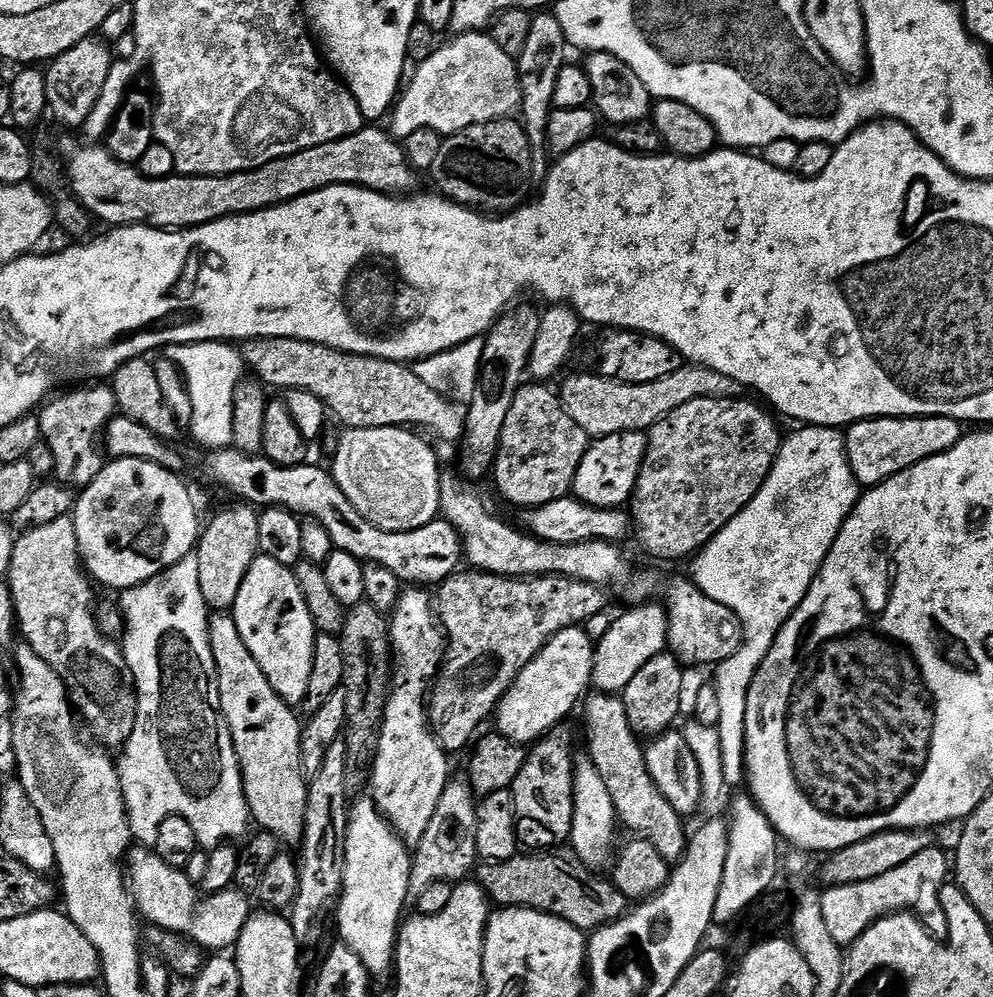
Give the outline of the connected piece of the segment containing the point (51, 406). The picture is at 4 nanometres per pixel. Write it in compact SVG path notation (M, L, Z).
M104 382L61 391L39 409L41 437L54 454L55 479L65 488L83 490L94 482L94 478L98 478L106 463L106 456L102 451L104 429L117 412L111 387Z

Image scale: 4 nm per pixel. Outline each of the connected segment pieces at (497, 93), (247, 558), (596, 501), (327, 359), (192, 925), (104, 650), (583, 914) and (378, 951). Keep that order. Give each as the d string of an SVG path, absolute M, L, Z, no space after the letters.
M483 31L466 32L452 39L456 40L450 41L449 44L441 43L432 56L415 65L416 73L413 74L412 81L410 76L406 87L391 109L390 132L397 141L403 142L408 135L423 128L434 130L442 137L453 136L456 132L466 130L475 124L511 117L519 109L520 70L514 57L506 54L506 50L502 50L502 46L498 46L498 42L494 42L491 35Z
M232 502L212 521L203 525L200 539L194 549L198 558L198 583L202 586L202 598L212 610L231 610L236 604L238 590L250 570L250 566L261 555L259 548L259 520L257 509L251 504Z
M623 432L593 439L578 466L578 474L574 474L571 495L595 508L623 509L636 489L647 449L648 438L642 432Z
M298 339L245 340L242 355L245 365L256 371L253 372L255 379L261 384L269 389L280 388L282 392L305 389L319 397L347 429L429 426L440 439L450 444L457 445L464 437L467 407L429 388L405 364L351 355Z
M135 847L126 860L126 883L132 900L136 904L137 911L148 920L148 924L155 928L161 928L165 932L174 932L177 935L189 939L192 943L200 945L201 949L210 952L220 952L235 947L238 938L241 936L245 923L252 913L247 896L243 891L236 888L229 888L220 892L213 892L198 903L200 897L197 885L190 881L183 869L174 868L164 862L151 849Z
M66 515L55 522L46 522L46 526L17 535L6 583L12 591L16 623L19 635L24 635L23 643L64 679L71 703L78 709L82 720L84 715L85 722L100 735L99 743L109 749L123 749L136 725L136 683L124 661L121 645L101 630L97 609L92 609L94 584L80 558L75 519Z
M518 854L509 860L503 860L497 864L484 862L479 865L480 877L478 883L484 889L489 901L501 909L506 908L532 908L535 912L544 912L547 916L553 916L559 920L570 922L570 926L580 929L588 934L598 928L604 928L608 924L624 916L629 911L630 901L621 890L618 890L611 879L599 880L597 873L580 861L575 855L548 856L552 854L540 854L544 856L524 856Z
M360 798L348 814L348 837L344 843L344 886L335 905L339 939L365 964L369 973L393 967L396 937L405 915L413 857L409 845L400 839L370 798Z

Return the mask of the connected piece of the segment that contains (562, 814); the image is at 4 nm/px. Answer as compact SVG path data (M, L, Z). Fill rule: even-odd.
M545 738L529 751L518 778L510 789L515 815L521 821L529 820L538 827L532 832L532 840L548 850L555 840L567 841L572 826L572 779L574 755L560 740Z

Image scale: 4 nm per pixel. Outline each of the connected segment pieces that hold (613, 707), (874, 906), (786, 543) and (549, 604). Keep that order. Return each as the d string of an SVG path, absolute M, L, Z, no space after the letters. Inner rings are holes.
M592 694L583 701L582 712L583 708L584 720L588 723L586 752L610 790L617 821L623 827L625 824L633 837L650 842L650 846L654 846L664 860L670 864L677 863L687 848L685 821L663 797L647 772L645 745L632 732L621 697L616 694Z
M933 846L922 850L922 854L914 854L914 858L910 858L910 862L897 866L895 870L890 870L886 874L878 874L878 878L870 878L870 882L854 882L837 888L829 887L821 898L822 917L826 920L826 927L830 930L834 942L841 946L851 946L866 929L884 919L885 916L895 916L897 912L907 912L909 910L916 914L925 914L924 912L939 913L940 892L946 887L949 880L949 853L947 856L939 846Z
M815 426L797 427L792 437L785 439L780 445L774 466L762 482L762 490L754 494L754 498L740 511L730 518L726 526L710 543L700 549L695 557L691 575L697 588L714 602L722 602L744 624L744 645L730 658L726 658L715 669L716 688L721 718L718 729L721 736L722 758L724 759L724 776L728 786L743 785L746 780L744 770L744 743L746 742L746 698L750 690L750 682L762 666L770 646L774 646L774 638L782 630L782 626L794 614L796 607L806 598L826 554L830 554L830 546L834 546L834 538L842 530L849 514L855 510L856 503L862 495L862 485L856 480L854 470L848 461L845 433L835 428L818 428Z
M460 570L449 576L443 584L439 585L437 592L440 593L435 593L434 596L434 604L438 609L438 620L442 625L442 631L446 637L446 651L444 653L444 662L440 669L440 675L436 677L434 687L431 689L430 703L427 705L426 711L432 726L432 731L436 734L436 739L440 741L441 746L444 747L444 751L449 754L460 752L468 743L468 747L473 743L474 737L481 731L481 729L479 730L480 723L482 723L487 716L489 719L489 717L495 713L496 705L500 703L505 690L516 680L516 675L524 669L525 664L531 662L531 660L548 645L548 641L553 640L562 630L587 625L587 620L594 619L595 616L607 606L607 594L609 595L601 585L591 584L585 580L571 580L568 576L553 576L549 574L547 576L538 576L528 579L494 576L490 572L482 572L479 570L464 571L465 570Z

